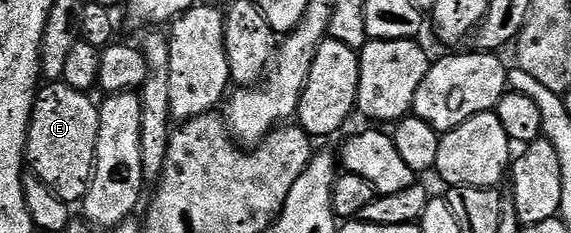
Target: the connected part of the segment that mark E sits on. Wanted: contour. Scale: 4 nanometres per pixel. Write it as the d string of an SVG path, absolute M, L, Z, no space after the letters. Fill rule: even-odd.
M66 82L42 85L33 102L33 115L29 121L29 135L25 145L28 169L51 192L70 204L80 203L93 180L93 161L97 158L99 136L99 106L83 90L71 88Z

